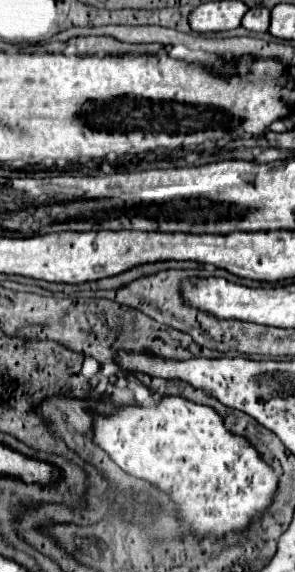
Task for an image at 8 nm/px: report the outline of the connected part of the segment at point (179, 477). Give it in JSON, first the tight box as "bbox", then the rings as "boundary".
{"bbox":[94,397,278,537],"boundary":[[[162,397],[162,401],[158,403],[158,407],[140,407],[140,405],[132,405],[132,407],[126,407],[126,409],[116,409],[116,415],[112,417],[102,417],[102,415],[94,415],[94,441],[120,465],[124,467],[130,475],[136,475],[136,477],[142,477],[142,479],[148,479],[152,483],[158,485],[158,489],[166,491],[176,503],[178,503],[178,509],[180,509],[180,517],[186,525],[188,531],[194,531],[196,535],[200,537],[222,537],[230,531],[244,531],[250,523],[250,519],[256,519],[260,517],[260,513],[272,503],[272,497],[276,493],[276,487],[278,487],[278,475],[272,471],[270,465],[266,465],[260,455],[256,453],[256,449],[244,439],[244,437],[238,437],[238,435],[232,435],[226,427],[224,427],[224,421],[222,417],[210,409],[210,407],[204,407],[204,405],[196,405],[192,401],[186,401],[182,397]]]}

